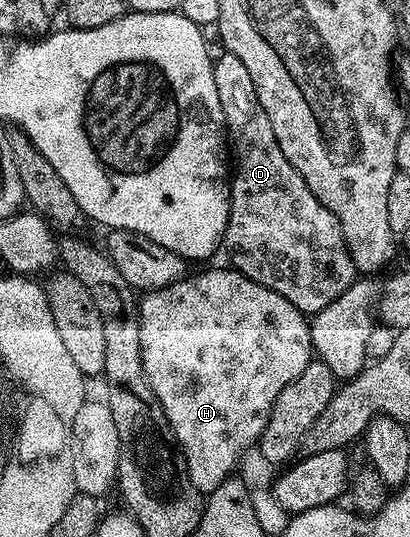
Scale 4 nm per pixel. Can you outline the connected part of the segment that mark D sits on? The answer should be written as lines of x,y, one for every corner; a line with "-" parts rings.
220,53
215,56
212,68
230,151
236,154
230,175
232,204
223,250
228,250
235,270
274,289
274,293
286,297
286,301
305,316
317,315
330,301
342,297
358,278
338,217
310,193
310,185
306,185
298,169
286,161
254,93
254,81
250,81
246,65
242,65
238,57

